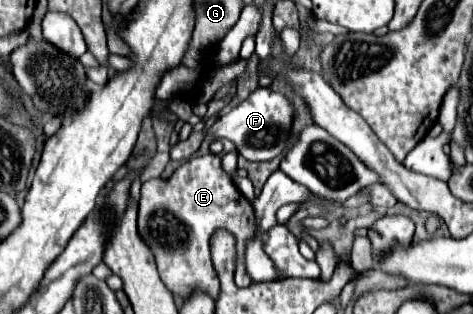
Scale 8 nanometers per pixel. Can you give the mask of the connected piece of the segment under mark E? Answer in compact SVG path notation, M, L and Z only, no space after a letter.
M193 156L183 162L169 178L155 178L141 186L139 234L155 254L157 270L165 286L185 298L195 290L205 290L211 298L219 294L219 278L211 260L209 240L215 230L227 230L237 240L237 286L249 286L243 256L245 242L255 232L253 206L235 188L233 180L221 168L221 156Z

